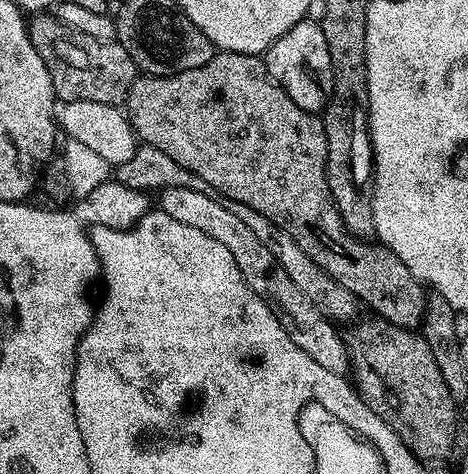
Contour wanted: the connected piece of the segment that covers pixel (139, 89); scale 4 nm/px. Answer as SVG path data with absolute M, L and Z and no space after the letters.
M217 52L214 53L211 60L207 60L207 64L203 64L203 68L191 68L191 72L179 72L171 76L159 76L158 74L138 76L129 89L127 113L133 131L137 133L138 139L144 145L159 148L159 152L171 156L171 160L175 160L175 164L183 164L183 168L187 168L187 172L195 172L195 176L207 180L207 184L211 184L211 188L215 188L217 195L231 196L231 200L239 200L239 204L247 204L247 208L255 208L255 212L259 212L259 216L267 216L267 220L271 220L271 224L275 224L283 232L287 232L287 236L291 236L291 240L295 240L295 244L299 244L299 248L303 248L303 252L307 252L307 256L311 256L311 260L315 260L315 264L319 264L319 268L323 268L323 272L327 272L327 276L331 276L331 280L343 284L343 288L347 288L347 292L351 292L357 297L358 303L365 305L366 302L381 317L378 319L384 320L391 326L400 326L403 330L413 330L420 327L427 309L426 287L422 286L415 276L411 276L407 264L403 264L403 260L399 260L399 256L395 256L385 246L366 244L362 239L354 238L349 233L349 229L346 228L339 216L337 205L327 184L327 172L325 171L327 168L327 132L324 121L319 120L318 115L309 114L303 108L299 108L299 104L295 104L295 100L291 100L291 96L287 96L287 92L267 72L264 57L255 54Z

